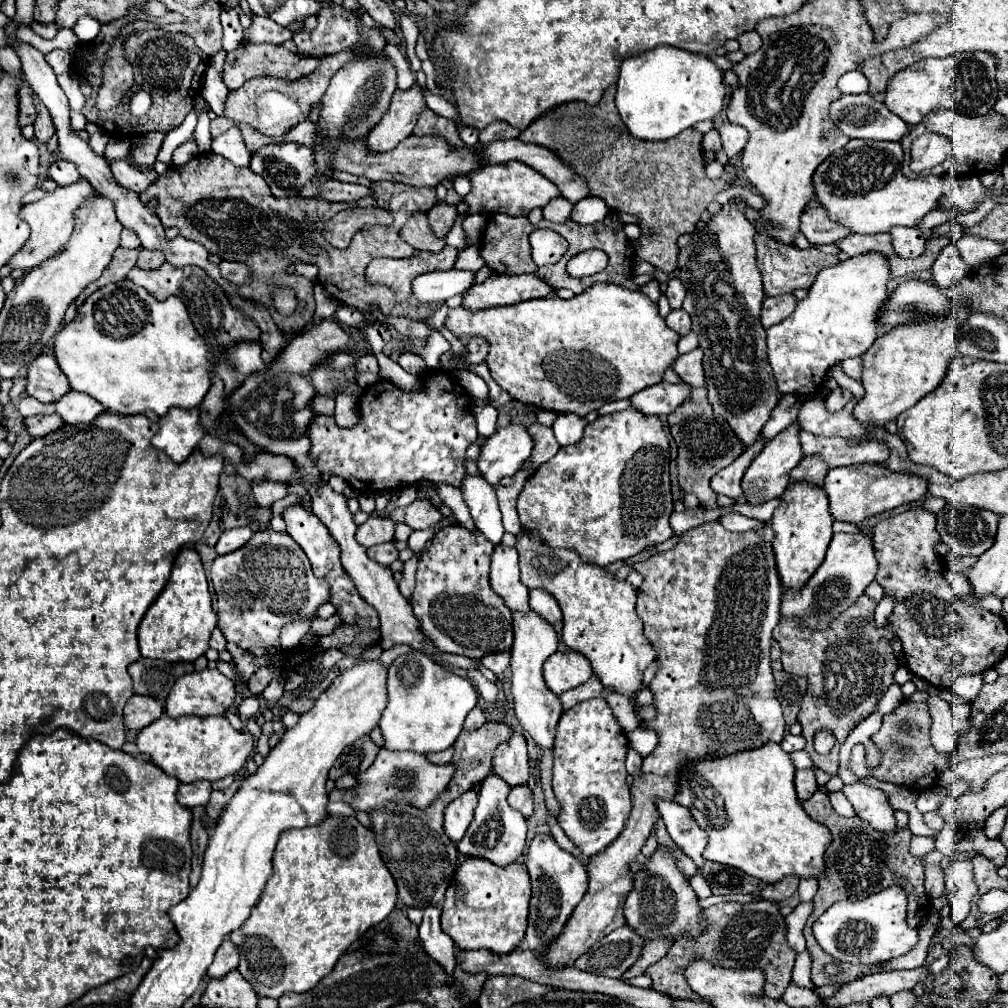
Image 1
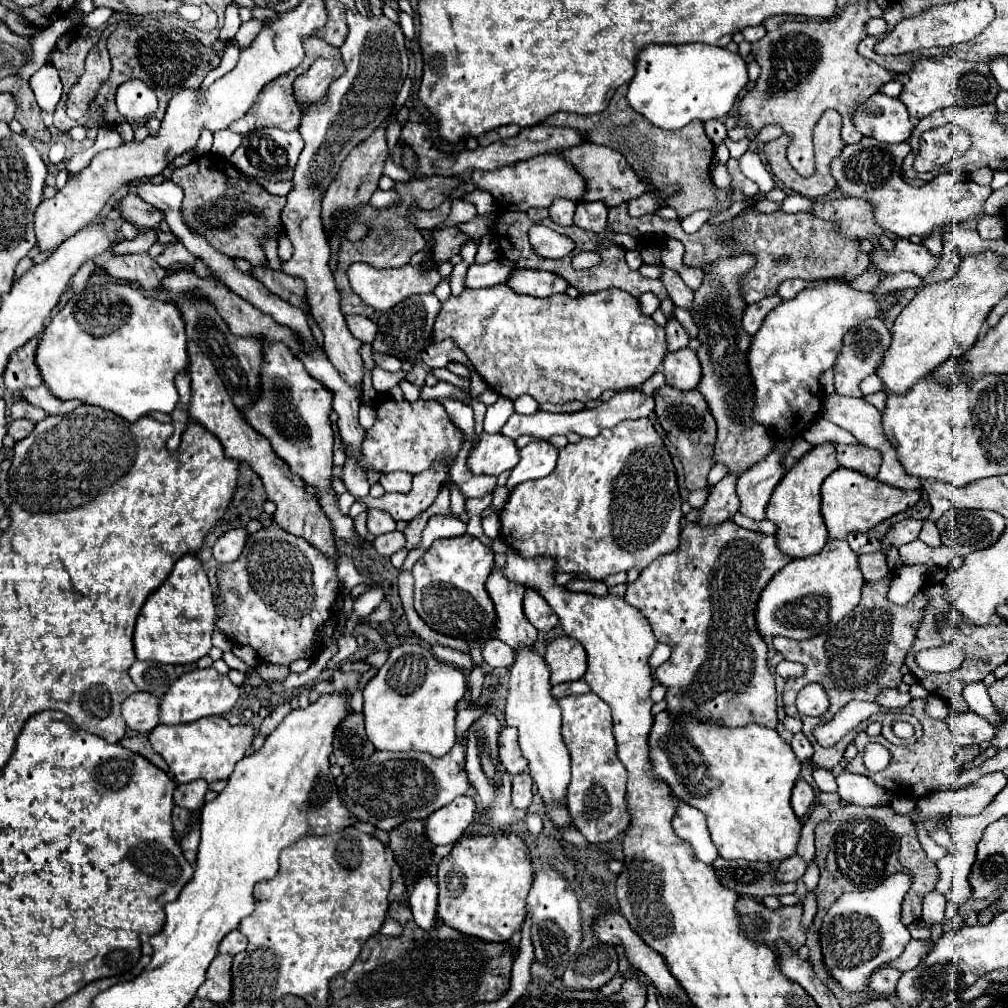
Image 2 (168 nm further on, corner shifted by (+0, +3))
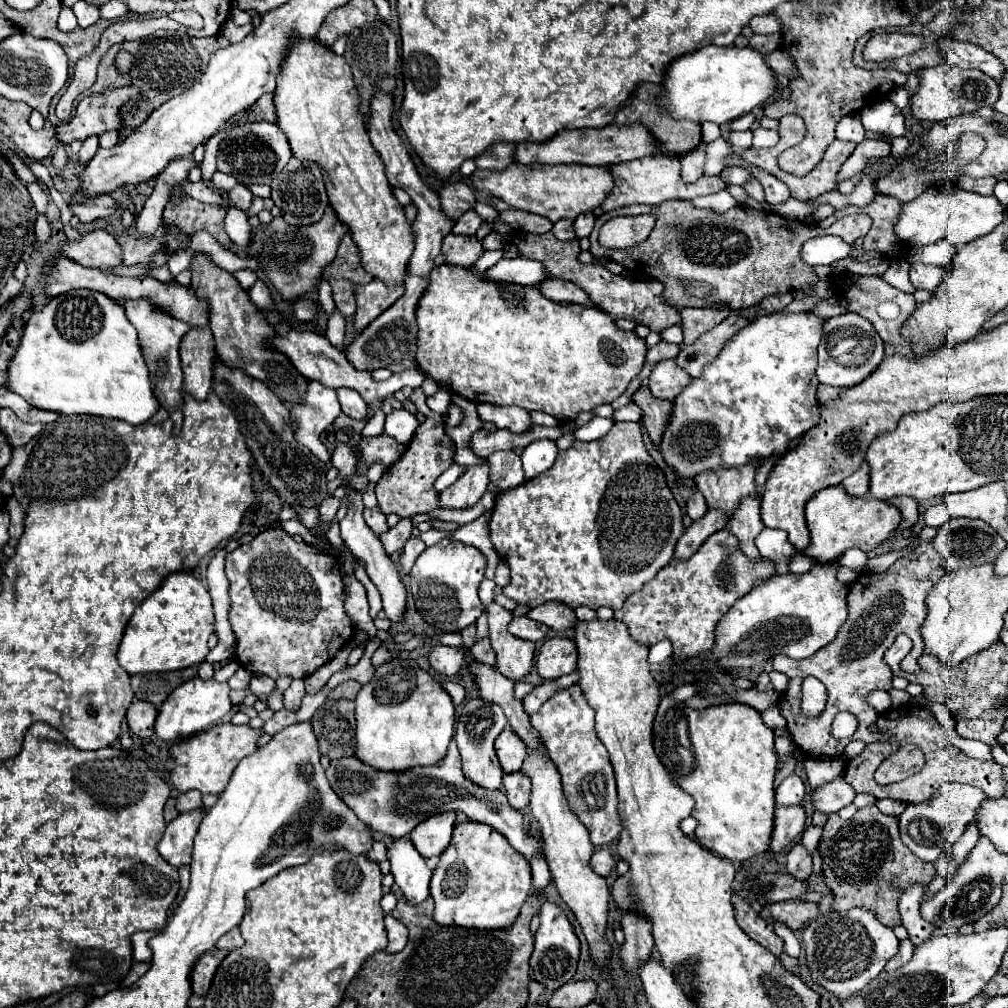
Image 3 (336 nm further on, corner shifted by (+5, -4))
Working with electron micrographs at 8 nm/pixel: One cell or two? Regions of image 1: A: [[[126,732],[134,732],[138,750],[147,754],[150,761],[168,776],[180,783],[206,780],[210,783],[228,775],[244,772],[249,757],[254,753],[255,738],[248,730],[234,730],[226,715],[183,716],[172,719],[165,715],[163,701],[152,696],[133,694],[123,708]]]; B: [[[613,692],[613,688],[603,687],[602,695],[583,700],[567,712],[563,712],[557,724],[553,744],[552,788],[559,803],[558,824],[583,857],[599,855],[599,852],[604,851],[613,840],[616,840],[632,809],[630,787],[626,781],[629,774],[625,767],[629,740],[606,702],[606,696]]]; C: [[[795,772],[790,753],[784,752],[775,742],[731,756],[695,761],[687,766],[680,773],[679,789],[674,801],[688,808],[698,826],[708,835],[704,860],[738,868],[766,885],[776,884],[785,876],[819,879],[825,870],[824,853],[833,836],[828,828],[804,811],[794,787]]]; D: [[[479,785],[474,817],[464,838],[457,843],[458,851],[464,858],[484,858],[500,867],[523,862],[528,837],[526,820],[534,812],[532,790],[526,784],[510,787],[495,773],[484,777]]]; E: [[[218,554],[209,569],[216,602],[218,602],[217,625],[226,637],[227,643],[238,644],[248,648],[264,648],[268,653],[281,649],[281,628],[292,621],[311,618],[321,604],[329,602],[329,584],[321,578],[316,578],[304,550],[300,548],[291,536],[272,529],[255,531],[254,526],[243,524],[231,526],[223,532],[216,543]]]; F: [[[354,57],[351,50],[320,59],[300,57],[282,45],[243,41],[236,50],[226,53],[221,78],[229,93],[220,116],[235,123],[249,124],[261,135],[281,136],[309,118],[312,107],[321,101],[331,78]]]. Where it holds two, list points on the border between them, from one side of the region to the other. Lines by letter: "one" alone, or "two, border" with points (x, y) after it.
A: two, border (164, 715), (162, 714), (135, 733)
B: one
C: one
D: two, border (511, 787), (506, 800), (526, 819)
E: two, border (255, 531), (240, 547), (218, 555)
F: two, border (319, 59), (314, 70), (299, 79), (256, 76), (229, 91)

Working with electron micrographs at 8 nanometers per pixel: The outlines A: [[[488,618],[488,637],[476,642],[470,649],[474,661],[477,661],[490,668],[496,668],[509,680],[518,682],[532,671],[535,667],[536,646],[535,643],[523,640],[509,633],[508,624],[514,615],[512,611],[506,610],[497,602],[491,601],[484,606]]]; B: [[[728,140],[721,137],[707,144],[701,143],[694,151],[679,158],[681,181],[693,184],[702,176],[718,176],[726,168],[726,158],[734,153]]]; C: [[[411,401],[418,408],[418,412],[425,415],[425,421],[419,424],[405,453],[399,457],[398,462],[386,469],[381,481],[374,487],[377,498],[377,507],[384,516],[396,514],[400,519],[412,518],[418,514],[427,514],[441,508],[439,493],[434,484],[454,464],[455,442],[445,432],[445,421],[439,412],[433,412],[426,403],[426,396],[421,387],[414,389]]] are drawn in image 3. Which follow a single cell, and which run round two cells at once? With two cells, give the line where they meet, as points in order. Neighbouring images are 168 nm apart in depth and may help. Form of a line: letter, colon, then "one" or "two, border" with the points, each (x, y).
A: two, border (488, 637), (491, 649), (495, 654), (496, 667)
B: two, border (706, 144), (704, 150), (705, 159), (702, 167), (703, 174)
C: one

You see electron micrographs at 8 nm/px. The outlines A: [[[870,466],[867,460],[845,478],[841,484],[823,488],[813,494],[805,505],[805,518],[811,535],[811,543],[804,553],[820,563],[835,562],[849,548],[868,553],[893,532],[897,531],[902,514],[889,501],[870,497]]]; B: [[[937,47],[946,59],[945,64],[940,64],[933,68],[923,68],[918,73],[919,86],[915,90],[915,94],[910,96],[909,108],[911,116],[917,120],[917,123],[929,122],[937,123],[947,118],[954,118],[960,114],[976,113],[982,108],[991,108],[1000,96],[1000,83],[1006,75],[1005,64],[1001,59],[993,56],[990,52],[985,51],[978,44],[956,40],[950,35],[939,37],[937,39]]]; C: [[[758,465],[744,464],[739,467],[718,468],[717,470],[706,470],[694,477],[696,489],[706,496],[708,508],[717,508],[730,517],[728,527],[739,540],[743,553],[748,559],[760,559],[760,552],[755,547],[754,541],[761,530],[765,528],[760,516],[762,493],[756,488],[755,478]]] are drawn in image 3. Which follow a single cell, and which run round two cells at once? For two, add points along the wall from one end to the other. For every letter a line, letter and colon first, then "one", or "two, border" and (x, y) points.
A: two, border (841, 484), (852, 495), (869, 496)
B: two, border (945, 61), (963, 68), (979, 69), (999, 85)
C: two, border (758, 491), (745, 495), (733, 508), (730, 517)

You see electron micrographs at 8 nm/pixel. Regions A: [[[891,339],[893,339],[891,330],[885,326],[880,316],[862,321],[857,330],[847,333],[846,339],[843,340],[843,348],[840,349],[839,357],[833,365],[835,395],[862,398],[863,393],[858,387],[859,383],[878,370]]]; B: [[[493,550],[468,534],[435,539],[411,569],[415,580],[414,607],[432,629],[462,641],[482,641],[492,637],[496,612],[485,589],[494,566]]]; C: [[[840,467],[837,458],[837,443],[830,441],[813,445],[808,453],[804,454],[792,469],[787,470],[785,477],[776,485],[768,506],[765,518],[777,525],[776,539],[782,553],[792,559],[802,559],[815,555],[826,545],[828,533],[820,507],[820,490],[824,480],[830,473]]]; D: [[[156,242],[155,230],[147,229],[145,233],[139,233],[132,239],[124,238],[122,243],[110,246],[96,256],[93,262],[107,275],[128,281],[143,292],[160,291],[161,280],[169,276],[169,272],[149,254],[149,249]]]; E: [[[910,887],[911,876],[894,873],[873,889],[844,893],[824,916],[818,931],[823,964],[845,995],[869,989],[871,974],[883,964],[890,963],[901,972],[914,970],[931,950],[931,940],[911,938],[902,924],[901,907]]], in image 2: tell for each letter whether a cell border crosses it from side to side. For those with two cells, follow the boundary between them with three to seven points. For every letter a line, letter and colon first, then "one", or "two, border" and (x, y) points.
A: one
B: one
C: one
D: two, border (113, 246), (112, 249), (119, 254), (140, 251), (148, 252)
E: two, border (911, 938), (903, 951), (889, 962)

